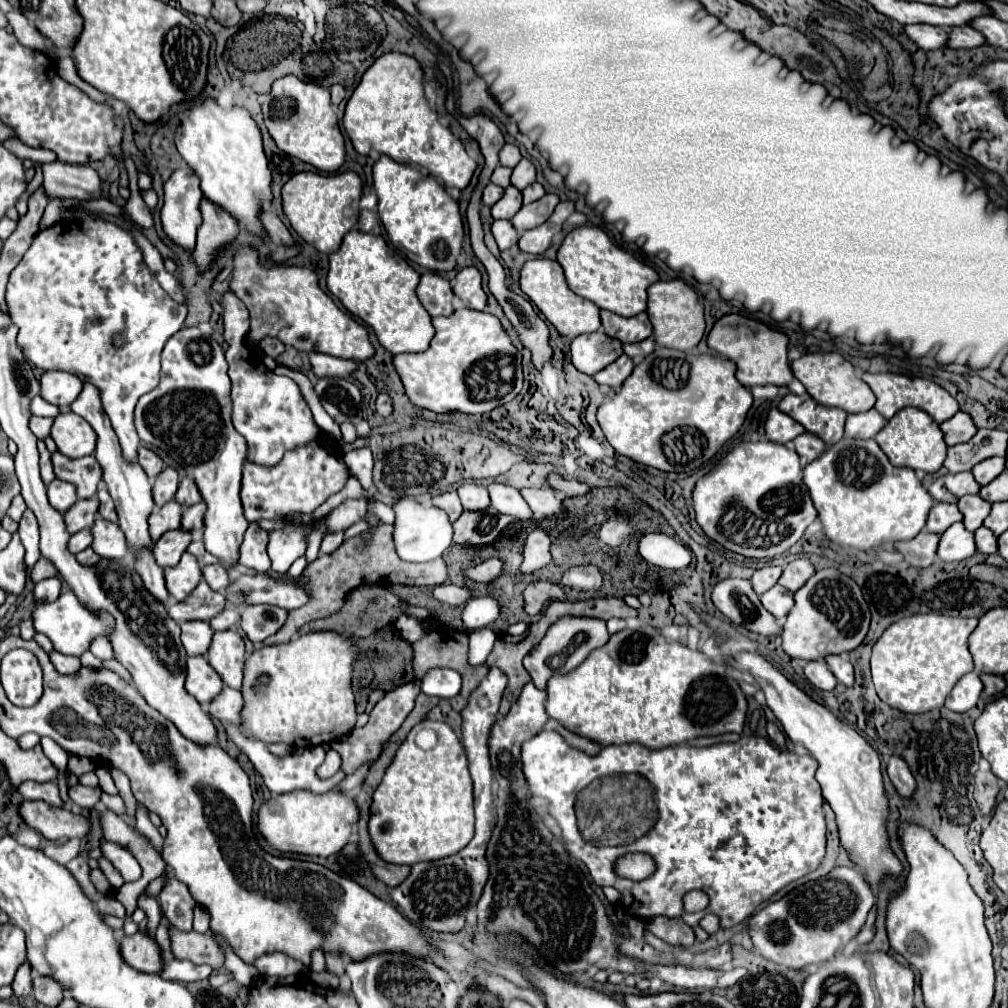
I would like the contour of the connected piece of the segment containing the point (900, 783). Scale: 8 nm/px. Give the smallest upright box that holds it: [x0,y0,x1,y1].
[886,756,916,798]

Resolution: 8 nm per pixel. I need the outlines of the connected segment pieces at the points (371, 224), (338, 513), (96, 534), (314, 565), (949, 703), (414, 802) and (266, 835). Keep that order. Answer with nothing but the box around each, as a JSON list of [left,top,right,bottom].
[[358,210,382,234],[326,498,368,534],[92,516,128,560],[262,524,416,646],[946,672,982,712],[368,720,474,866],[256,790,358,858]]

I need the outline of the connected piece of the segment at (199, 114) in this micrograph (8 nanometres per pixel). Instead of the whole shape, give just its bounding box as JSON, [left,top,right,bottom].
[176,100,272,238]

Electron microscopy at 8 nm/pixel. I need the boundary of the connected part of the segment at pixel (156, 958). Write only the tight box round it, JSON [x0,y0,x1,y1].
[120,932,162,972]

